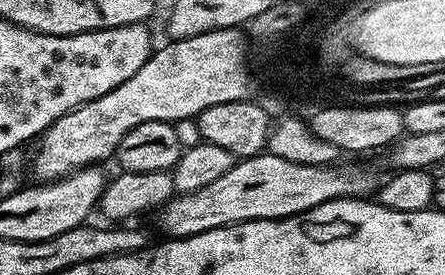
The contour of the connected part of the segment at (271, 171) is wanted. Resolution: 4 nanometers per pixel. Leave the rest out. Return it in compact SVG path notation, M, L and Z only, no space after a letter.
M269 154L247 156L239 159L228 170L228 174L216 178L216 182L204 186L195 192L175 194L169 201L157 209L158 228L166 238L195 236L208 230L223 228L229 224L239 224L249 220L282 220L285 216L295 216L301 212L312 210L324 202L344 200L347 198L366 198L377 193L380 176L362 164L352 164L348 168L339 166L304 166L296 162L284 162L284 158L276 158Z

